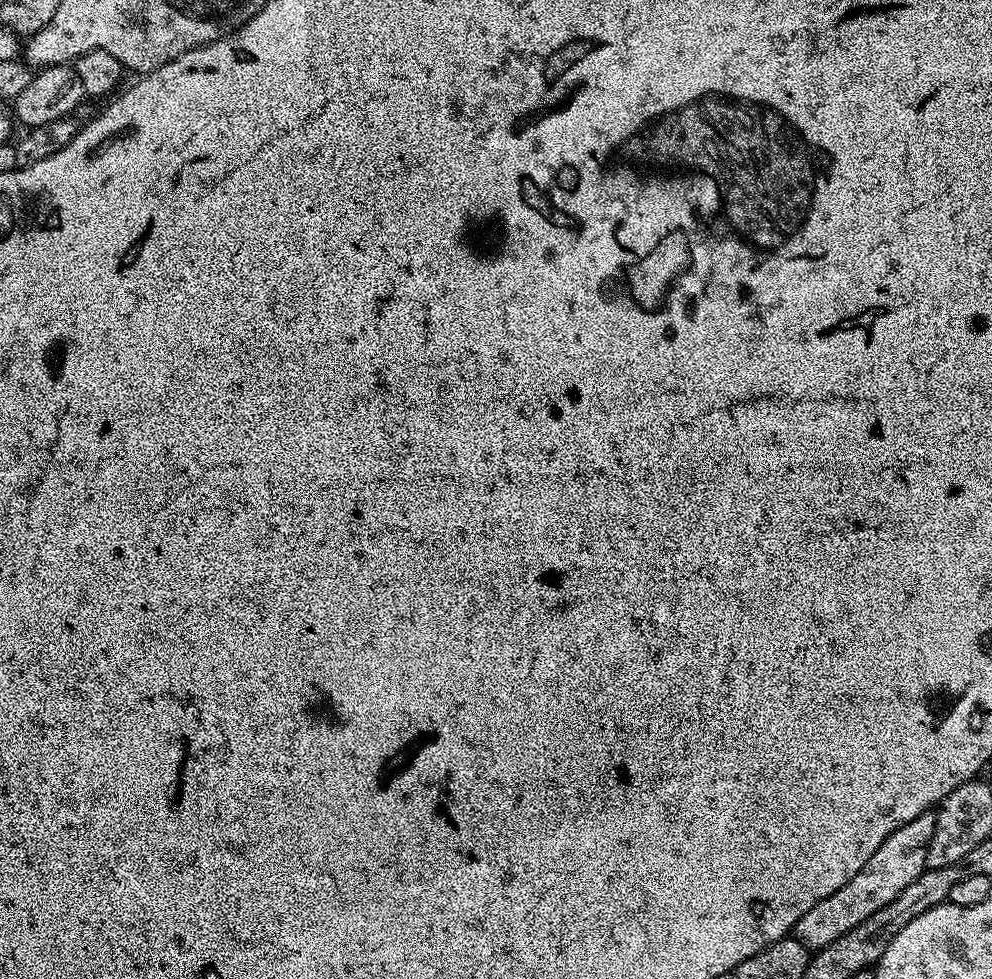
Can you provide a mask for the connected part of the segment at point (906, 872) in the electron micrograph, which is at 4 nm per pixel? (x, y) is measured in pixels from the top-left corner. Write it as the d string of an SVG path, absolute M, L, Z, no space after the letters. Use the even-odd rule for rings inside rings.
M931 811L918 814L914 822L906 822L906 826L894 830L894 834L890 834L890 838L886 838L886 842L882 842L874 854L870 854L870 862L866 862L866 866L862 866L862 870L858 870L858 874L854 874L846 886L842 886L842 890L834 890L830 898L822 898L818 906L806 910L806 914L798 918L794 929L795 939L810 950L825 948L830 946L830 942L842 938L846 930L854 930L858 922L866 922L870 914L894 902L894 898L898 898L898 894L902 894L902 890L906 890L906 886L910 886L910 882L914 882L914 878L918 878L918 874L928 867L926 854L930 838L934 838L935 825L936 814Z

